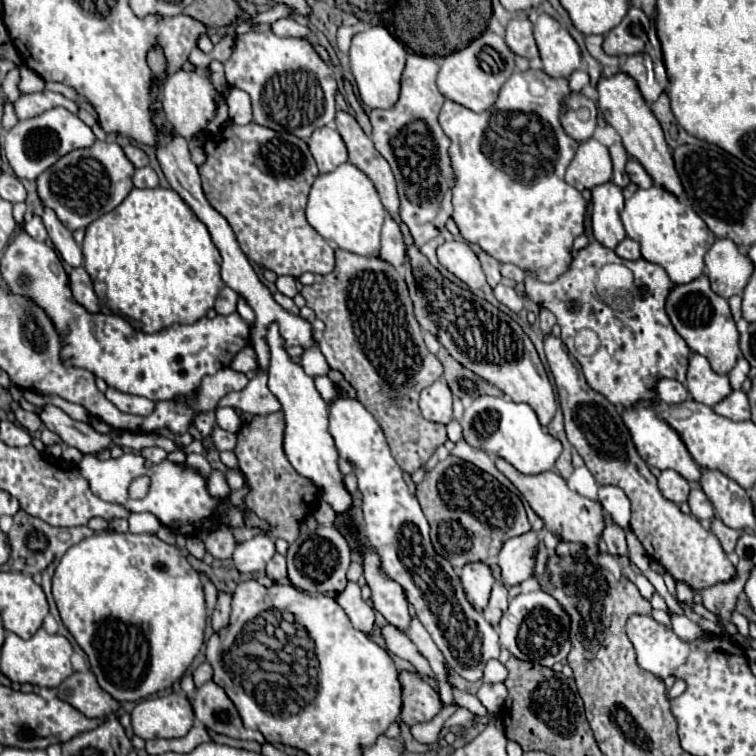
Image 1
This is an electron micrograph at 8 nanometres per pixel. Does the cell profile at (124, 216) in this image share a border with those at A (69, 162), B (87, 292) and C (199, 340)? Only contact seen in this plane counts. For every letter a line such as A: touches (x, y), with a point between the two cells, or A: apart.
A: touches (111, 210)
B: touches (93, 287)
C: touches (154, 331)

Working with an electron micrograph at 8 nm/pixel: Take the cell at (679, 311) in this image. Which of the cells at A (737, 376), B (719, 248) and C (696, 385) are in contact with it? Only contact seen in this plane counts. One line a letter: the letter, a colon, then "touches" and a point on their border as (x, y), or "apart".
A: touches (734, 365)
B: touches (712, 289)
C: touches (709, 363)

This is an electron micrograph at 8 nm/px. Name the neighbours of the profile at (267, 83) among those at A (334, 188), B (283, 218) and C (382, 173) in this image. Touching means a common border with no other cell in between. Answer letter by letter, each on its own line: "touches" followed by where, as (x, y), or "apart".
A: apart
B: touches (279, 131)
C: touches (335, 116)

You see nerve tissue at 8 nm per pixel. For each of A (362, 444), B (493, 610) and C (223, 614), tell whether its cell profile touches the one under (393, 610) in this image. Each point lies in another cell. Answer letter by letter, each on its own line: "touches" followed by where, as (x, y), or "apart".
A: touches (389, 577)
B: apart
C: apart

